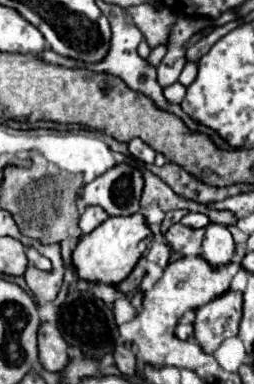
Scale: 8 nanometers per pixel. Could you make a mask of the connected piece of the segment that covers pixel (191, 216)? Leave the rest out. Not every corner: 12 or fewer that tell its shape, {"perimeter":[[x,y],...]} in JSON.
{"perimeter":[[189,212],[181,224],[189,228],[203,228],[209,218],[199,212]]}

